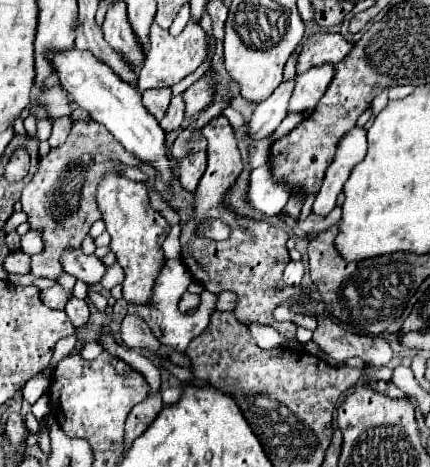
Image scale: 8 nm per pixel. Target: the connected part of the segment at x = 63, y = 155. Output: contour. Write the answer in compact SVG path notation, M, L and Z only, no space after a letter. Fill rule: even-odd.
M93 118L89 120L73 120L71 134L65 144L59 148L51 148L47 156L41 158L39 170L25 186L21 204L27 214L27 222L31 230L39 230L43 238L43 252L31 256L31 274L37 278L59 278L63 274L63 266L59 266L59 258L63 250L77 250L85 240L91 224L101 218L95 204L95 188L103 178L103 170L113 170L117 164L135 166L139 160L129 156L127 150Z

